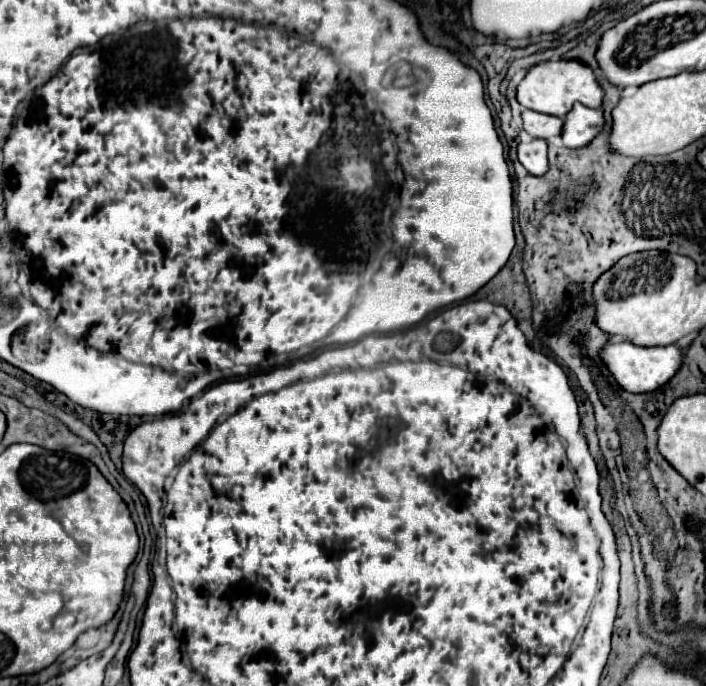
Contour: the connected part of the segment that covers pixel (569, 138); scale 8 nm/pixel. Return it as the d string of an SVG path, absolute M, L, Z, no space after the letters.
M574 104L574 108L564 116L562 144L568 148L588 146L602 130L604 130L602 110L592 110L582 104Z

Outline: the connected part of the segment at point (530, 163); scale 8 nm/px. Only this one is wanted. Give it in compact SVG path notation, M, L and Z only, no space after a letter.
M526 140L526 142L522 142L518 146L518 160L532 176L546 174L546 170L548 170L546 142L544 140Z

